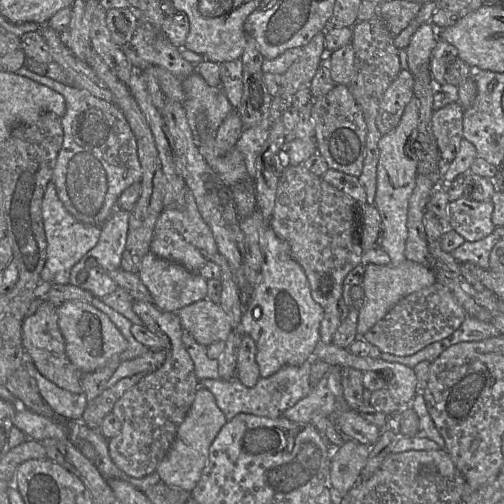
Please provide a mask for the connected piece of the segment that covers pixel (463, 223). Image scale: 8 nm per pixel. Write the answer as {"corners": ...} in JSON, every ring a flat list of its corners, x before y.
{"corners":[[465,196,451,201,447,207,450,228,466,241,479,241,495,230,492,222,492,201,475,201]]}

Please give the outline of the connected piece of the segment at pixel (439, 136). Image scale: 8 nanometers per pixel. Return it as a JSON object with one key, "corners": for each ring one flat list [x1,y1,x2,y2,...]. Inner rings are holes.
{"corners":[[458,102,433,110,432,130,441,160,450,163,460,149,463,137,463,109]]}

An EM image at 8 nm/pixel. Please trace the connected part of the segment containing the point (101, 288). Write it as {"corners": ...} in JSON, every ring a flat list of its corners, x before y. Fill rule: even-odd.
{"corners":[[123,209,115,210,109,220,102,226,97,244,82,257,83,259,89,259,89,261,84,261,81,270,81,272,87,273,87,278,85,280,76,278,76,280,83,282,79,286,88,290,95,298,100,299,118,288,117,284,110,278,109,272,121,269,120,264,127,239,129,217,130,214,127,211]]}

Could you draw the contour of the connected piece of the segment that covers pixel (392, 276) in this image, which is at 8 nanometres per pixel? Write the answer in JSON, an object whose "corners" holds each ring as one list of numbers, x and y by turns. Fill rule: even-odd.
{"corners":[[406,259,398,266,366,265,363,288,365,299,359,308,357,332,360,338,370,330,378,321,380,321,401,299,411,293,427,288,436,283,434,272,427,267]]}

